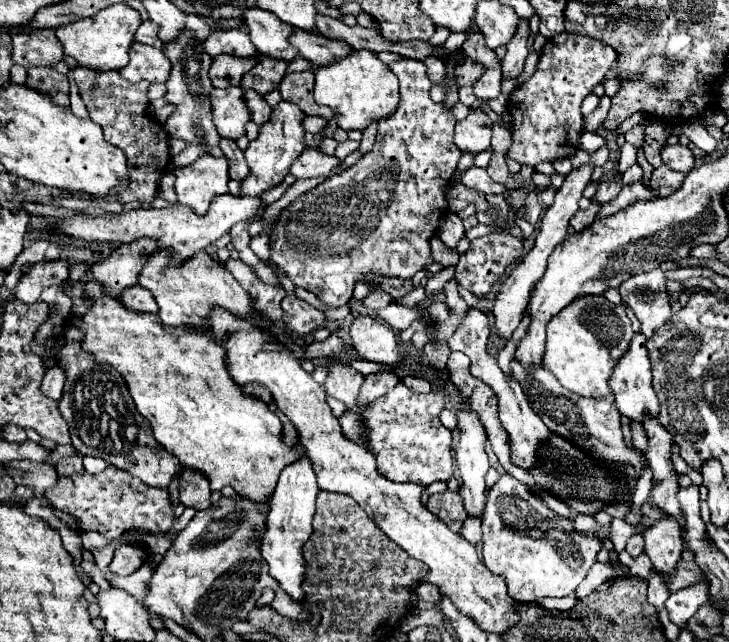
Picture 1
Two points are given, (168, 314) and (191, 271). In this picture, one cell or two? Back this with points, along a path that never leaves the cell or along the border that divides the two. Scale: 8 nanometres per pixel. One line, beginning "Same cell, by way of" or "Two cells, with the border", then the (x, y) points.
Same cell, by way of (166, 304), (178, 298), (188, 286)

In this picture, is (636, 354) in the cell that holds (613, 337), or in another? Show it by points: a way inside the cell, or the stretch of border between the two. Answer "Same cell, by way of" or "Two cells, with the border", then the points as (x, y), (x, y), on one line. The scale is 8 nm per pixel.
Two cells, with the border (612, 394), (608, 386), (608, 380), (614, 366), (621, 358), (621, 353), (628, 349), (629, 341), (632, 340), (635, 333)

